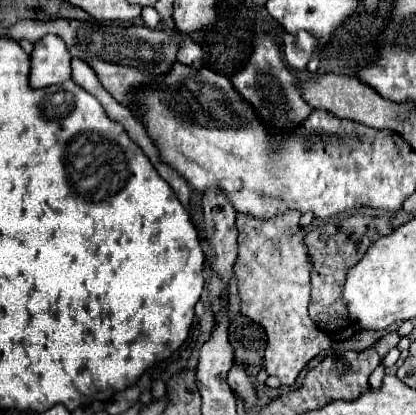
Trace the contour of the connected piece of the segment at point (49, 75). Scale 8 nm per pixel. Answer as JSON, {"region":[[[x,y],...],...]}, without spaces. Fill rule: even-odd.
{"region":[[[46,35],[36,41],[30,55],[30,87],[38,89],[70,79],[70,59],[72,57],[60,37]]]}

